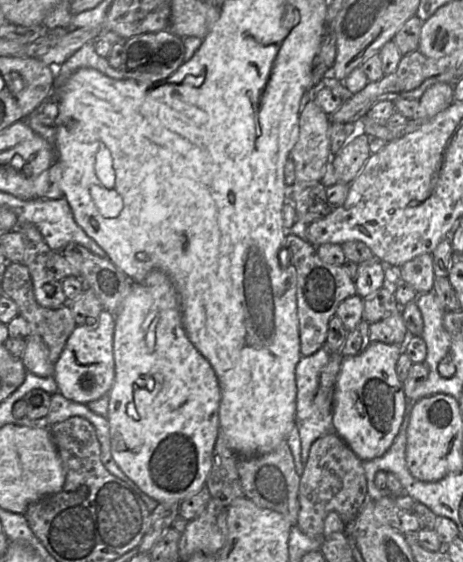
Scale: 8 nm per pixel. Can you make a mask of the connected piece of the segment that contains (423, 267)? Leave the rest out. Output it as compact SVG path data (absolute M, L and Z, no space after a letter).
M423 254L407 261L398 268L401 282L411 286L418 295L433 290L435 280L431 254Z

